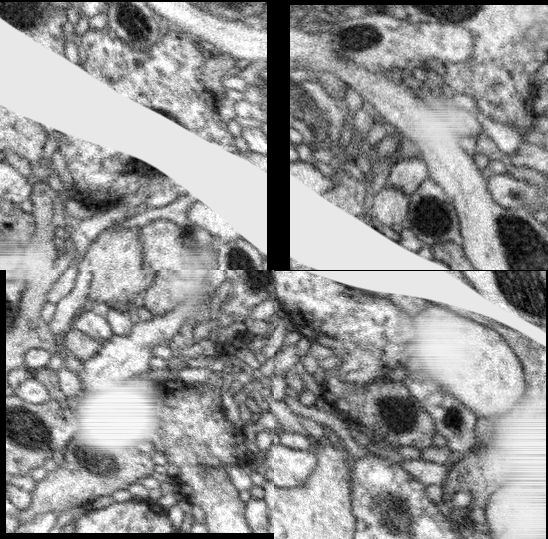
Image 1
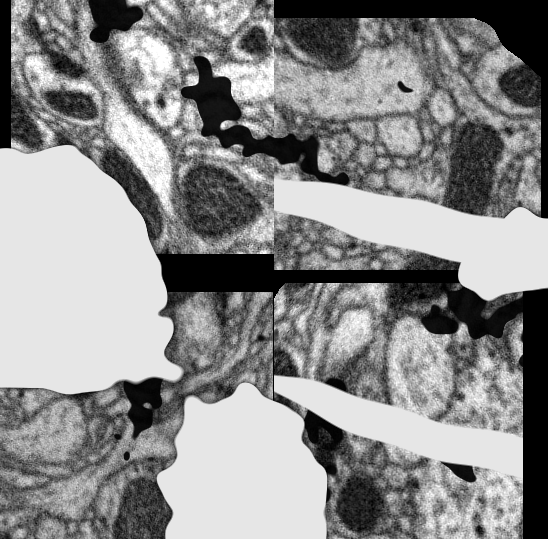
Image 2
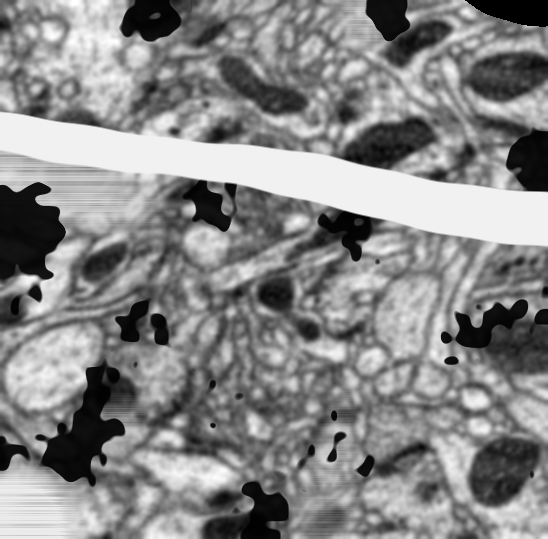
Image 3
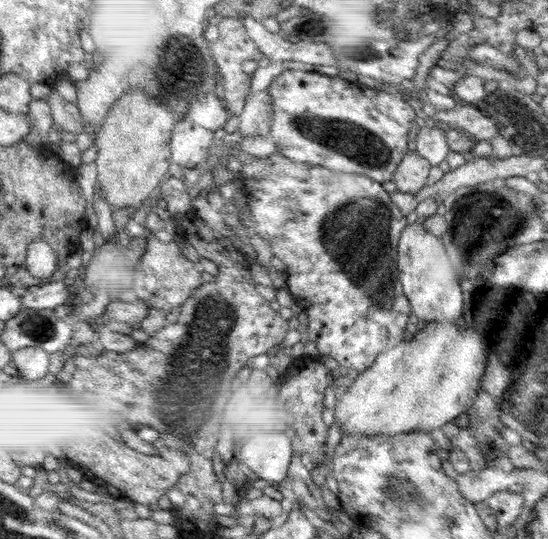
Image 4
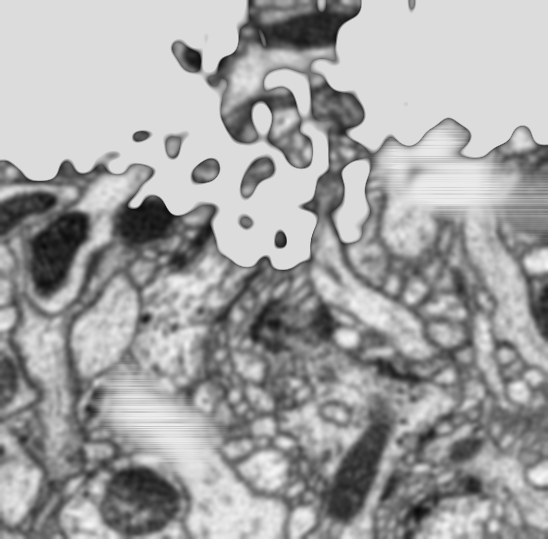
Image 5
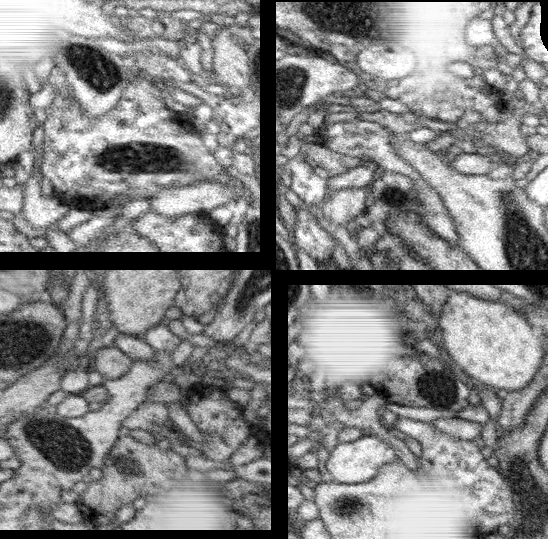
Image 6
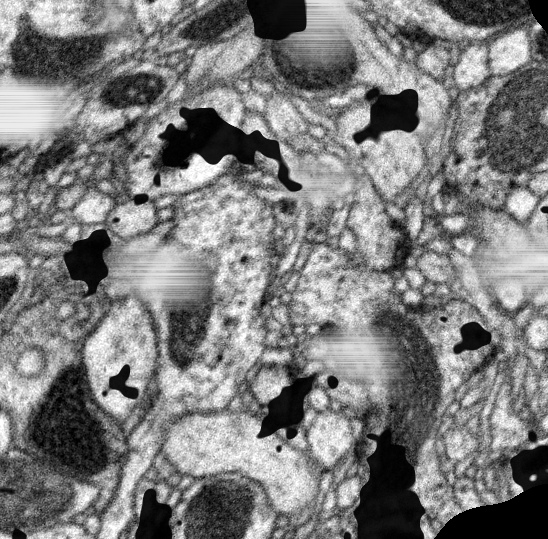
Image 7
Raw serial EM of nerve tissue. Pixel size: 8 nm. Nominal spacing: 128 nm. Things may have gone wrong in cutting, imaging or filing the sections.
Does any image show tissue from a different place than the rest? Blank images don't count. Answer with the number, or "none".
none

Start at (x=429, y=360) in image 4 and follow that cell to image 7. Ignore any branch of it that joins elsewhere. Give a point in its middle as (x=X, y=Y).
(x=200, y=446)

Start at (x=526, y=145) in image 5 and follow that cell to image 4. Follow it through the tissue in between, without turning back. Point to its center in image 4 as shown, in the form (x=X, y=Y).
(x=9, y=93)

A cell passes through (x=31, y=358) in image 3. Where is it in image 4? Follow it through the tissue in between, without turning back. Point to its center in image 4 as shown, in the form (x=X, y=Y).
(x=425, y=276)

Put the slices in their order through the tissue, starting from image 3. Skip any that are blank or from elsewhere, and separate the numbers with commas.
3, 6, 1, 5, 2, 7, 4

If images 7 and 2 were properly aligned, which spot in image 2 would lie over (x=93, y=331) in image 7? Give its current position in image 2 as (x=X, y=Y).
(x=388, y=386)

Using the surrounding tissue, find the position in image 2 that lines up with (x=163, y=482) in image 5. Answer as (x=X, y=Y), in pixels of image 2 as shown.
(x=319, y=53)

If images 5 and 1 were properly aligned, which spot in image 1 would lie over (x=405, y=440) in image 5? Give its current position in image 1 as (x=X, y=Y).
(x=153, y=446)

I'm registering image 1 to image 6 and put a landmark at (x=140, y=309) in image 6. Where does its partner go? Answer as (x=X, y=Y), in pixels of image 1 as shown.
(x=114, y=300)

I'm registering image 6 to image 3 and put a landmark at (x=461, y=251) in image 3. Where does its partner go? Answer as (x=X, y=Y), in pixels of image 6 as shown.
(x=77, y=241)

